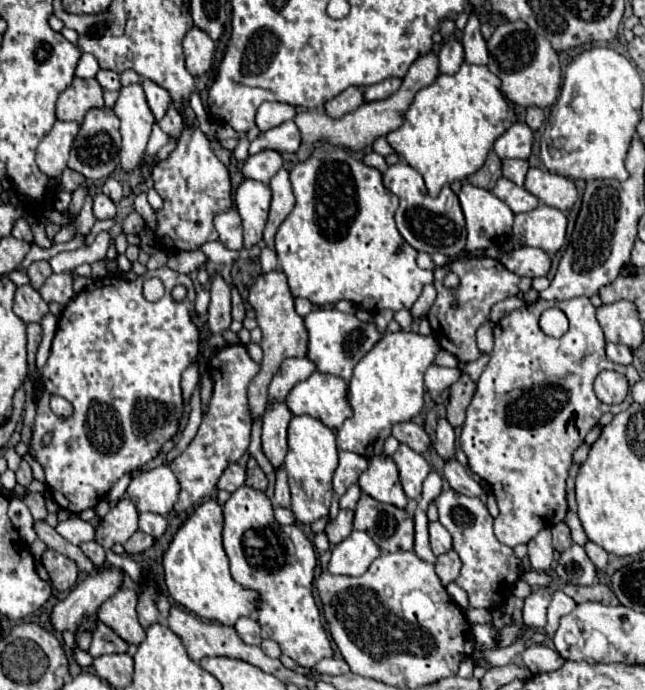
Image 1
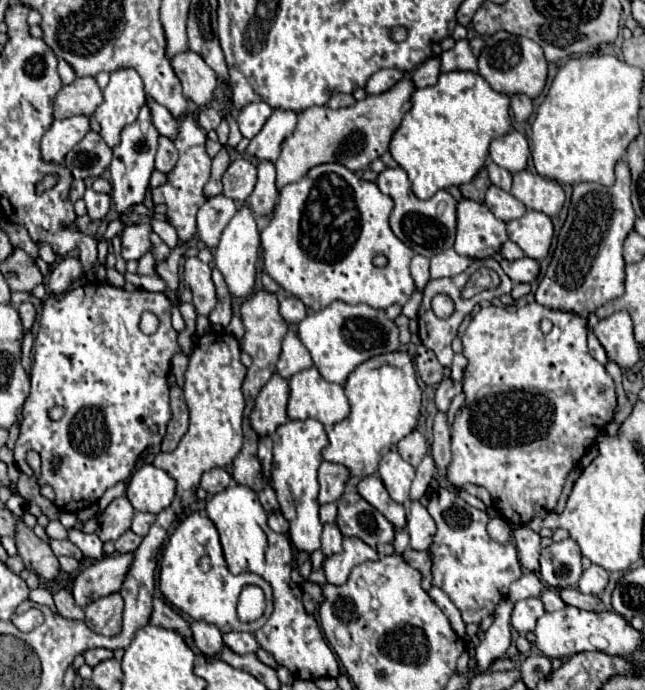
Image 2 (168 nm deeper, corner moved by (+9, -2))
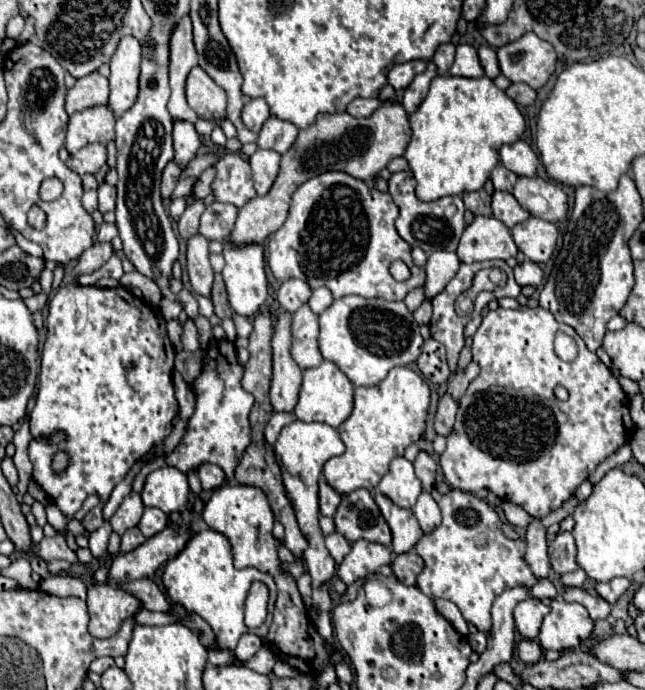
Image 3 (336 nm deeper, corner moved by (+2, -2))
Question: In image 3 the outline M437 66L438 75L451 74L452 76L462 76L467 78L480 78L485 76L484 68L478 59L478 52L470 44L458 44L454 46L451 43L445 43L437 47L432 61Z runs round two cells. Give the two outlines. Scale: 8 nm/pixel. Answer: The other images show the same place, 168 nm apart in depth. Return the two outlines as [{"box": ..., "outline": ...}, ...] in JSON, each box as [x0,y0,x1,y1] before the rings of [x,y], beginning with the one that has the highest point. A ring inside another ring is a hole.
[{"box":[432,43,455,75],"outline":[[[445,43],[437,47],[432,61],[437,66],[438,75],[448,73],[448,69],[452,66],[455,59],[455,46],[451,43]]]},{"box":[448,44,485,78],"outline":[[[458,44],[458,46],[455,46],[455,59],[452,66],[448,69],[448,73],[452,76],[467,78],[485,76],[476,48],[470,44]]]}]

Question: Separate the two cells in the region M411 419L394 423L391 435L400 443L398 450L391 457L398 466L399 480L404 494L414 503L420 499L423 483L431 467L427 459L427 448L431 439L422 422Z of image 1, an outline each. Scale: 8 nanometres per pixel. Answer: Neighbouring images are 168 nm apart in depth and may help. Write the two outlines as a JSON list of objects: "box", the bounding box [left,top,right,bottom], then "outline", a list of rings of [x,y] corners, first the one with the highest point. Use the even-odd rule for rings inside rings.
[{"box":[391,419,431,454],"outline":[[[411,419],[406,422],[394,423],[391,427],[391,435],[398,440],[399,443],[404,443],[410,446],[412,450],[418,454],[427,454],[427,448],[431,445],[431,439],[423,427],[422,422],[416,424],[418,420]]]},{"box":[391,443,431,503],"outline":[[[400,443],[398,450],[391,457],[398,466],[399,480],[404,494],[414,503],[420,499],[423,483],[431,467],[427,454],[418,454],[410,446]]]}]

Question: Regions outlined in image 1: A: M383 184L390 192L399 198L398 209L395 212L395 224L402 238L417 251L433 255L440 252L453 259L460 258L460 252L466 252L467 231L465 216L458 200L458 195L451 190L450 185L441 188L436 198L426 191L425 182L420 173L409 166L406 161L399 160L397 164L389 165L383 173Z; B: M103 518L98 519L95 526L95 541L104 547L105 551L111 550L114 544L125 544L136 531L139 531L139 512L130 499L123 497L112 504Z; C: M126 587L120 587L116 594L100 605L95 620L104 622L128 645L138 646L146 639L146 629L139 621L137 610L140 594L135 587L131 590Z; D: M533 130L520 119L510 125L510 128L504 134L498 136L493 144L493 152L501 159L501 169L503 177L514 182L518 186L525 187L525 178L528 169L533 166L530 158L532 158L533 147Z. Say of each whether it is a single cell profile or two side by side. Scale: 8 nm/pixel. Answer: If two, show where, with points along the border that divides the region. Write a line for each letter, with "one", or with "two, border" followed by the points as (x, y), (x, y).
A: one
B: one
C: one
D: two, border (501, 159), (516, 157), (529, 159)

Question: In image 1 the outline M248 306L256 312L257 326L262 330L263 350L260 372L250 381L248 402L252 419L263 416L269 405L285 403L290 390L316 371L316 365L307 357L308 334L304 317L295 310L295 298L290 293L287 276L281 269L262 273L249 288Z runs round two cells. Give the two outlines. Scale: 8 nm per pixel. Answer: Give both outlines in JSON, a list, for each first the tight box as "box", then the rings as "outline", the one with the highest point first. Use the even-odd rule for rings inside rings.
[{"box":[248,269,308,419],"outline":[[[281,269],[262,273],[249,288],[248,306],[256,312],[257,326],[262,330],[262,341],[259,343],[263,350],[260,372],[250,381],[248,402],[252,419],[263,416],[268,405],[268,390],[270,381],[279,370],[284,360],[291,357],[305,358],[308,351],[308,334],[304,317],[295,310],[295,298],[290,293],[287,276]]]},{"box":[268,357,316,405],"outline":[[[291,357],[282,362],[278,372],[270,381],[268,390],[268,405],[285,403],[290,390],[304,380],[310,378],[316,371],[316,365],[308,358]]]}]

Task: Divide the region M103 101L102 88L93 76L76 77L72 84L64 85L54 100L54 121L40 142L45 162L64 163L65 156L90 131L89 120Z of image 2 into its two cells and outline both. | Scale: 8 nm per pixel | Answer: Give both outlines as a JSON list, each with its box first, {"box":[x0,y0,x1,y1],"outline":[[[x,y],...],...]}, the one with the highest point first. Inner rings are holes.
[{"box":[54,76,103,119],"outline":[[[93,76],[76,77],[72,84],[64,85],[54,100],[54,119],[65,119],[70,116],[91,116],[103,101],[102,88]]]},{"box":[40,115,90,164],"outline":[[[84,115],[54,119],[40,142],[43,160],[63,164],[69,151],[89,133],[89,120],[90,117]]]}]

